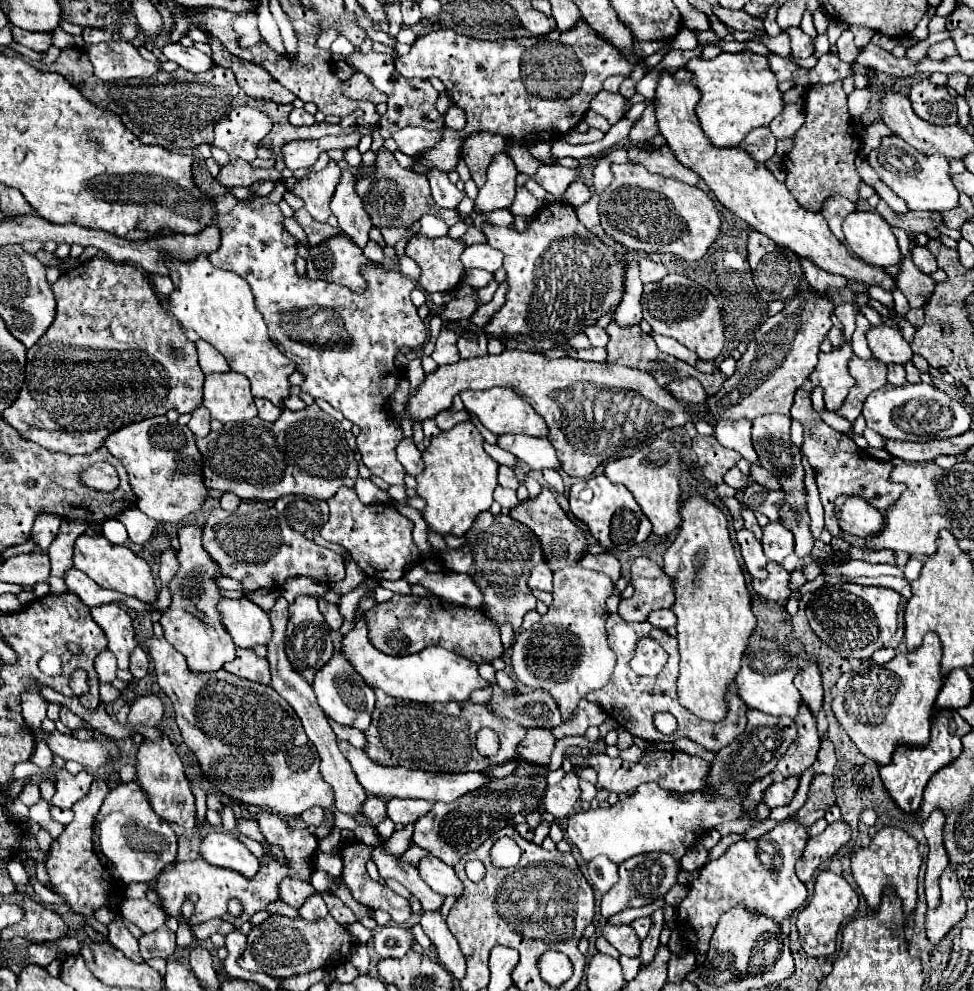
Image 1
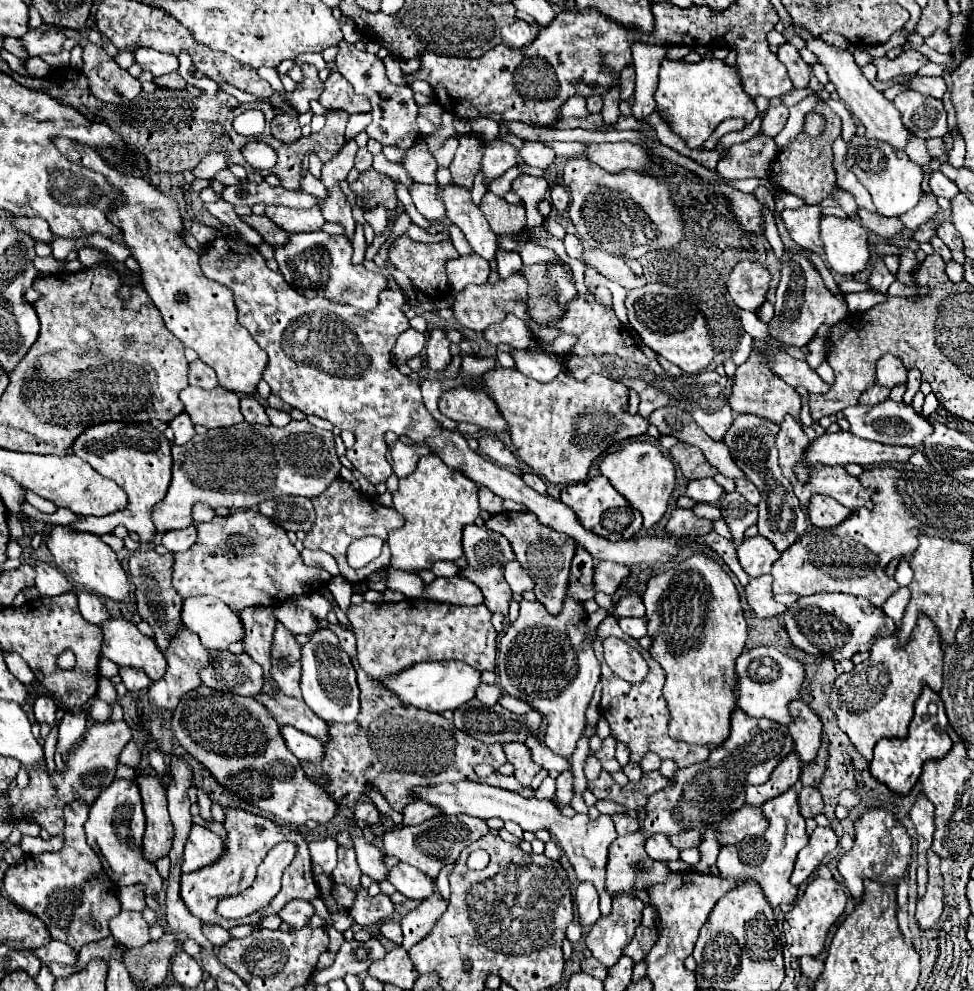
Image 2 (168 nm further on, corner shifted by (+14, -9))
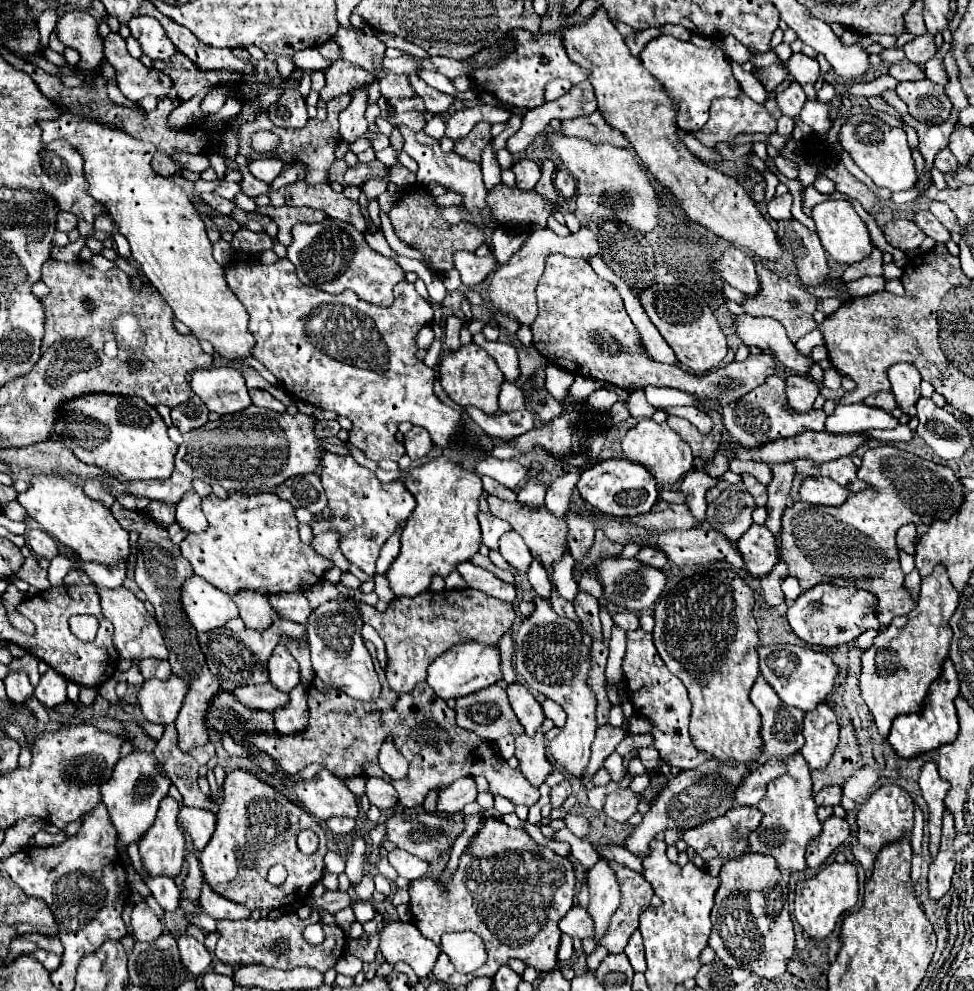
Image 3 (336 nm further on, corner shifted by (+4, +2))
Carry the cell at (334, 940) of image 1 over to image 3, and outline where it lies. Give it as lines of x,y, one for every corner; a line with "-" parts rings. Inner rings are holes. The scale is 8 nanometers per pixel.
285,913
279,919
247,919
247,921
217,921
217,929
221,931
221,937
215,947
215,957
229,965
251,965
261,963
263,967
271,969
283,969
291,971
291,967
313,967
321,973
325,973
329,967
337,963
337,959
343,955
347,935
337,925
325,925
325,941
321,945
311,945
303,939
303,929
309,923
319,923
321,915
311,913
305,921
297,917
297,913

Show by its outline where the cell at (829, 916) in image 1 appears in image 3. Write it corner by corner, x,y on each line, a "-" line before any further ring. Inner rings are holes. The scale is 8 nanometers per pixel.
831,863
815,877
799,881
795,887
795,917
811,939
825,939
835,929
839,915
857,903
857,871
851,863

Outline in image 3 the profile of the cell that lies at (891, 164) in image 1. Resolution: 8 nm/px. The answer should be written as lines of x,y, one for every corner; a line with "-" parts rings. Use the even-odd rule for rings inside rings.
857,113
841,127
841,145
851,153
853,161
873,179
875,185
889,191
907,191
917,183
917,169
911,157
907,135
899,127
891,127
871,113

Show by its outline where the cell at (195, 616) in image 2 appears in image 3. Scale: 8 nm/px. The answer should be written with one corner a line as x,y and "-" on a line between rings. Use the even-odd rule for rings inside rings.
197,575
185,581
181,601
189,621
197,631
213,631
239,617
235,601

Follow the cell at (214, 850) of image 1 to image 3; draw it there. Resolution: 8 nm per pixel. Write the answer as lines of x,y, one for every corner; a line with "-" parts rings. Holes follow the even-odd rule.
181,807
181,811
179,811
179,823
181,823
183,829
189,831
195,849
201,851
211,841
211,835
215,833
217,817
215,817
215,813
205,811
205,809

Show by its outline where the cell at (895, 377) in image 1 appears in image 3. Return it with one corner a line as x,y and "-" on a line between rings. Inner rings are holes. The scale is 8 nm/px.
883,391
883,393
875,393
875,395
869,395
865,399
865,403
873,405
873,407
881,407
885,411
893,411
895,409
895,395
893,391

